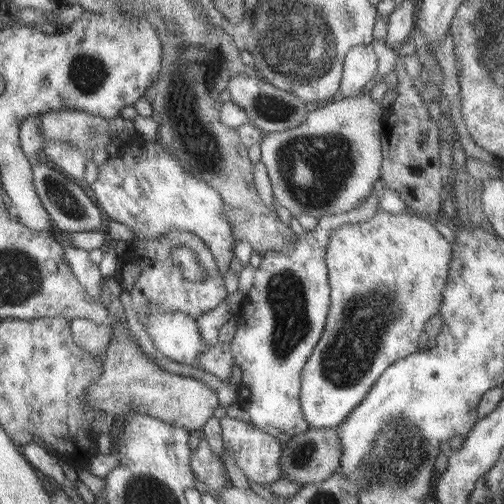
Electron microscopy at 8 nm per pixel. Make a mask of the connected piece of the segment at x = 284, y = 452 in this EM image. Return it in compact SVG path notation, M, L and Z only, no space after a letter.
M338 427L309 429L306 433L294 436L290 443L282 444L280 446L280 467L283 471L283 477L298 481L304 486L320 483L337 473L341 462L341 453L343 452L342 446L340 446L339 430Z

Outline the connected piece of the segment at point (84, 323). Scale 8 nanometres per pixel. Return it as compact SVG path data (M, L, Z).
M70 319L70 332L76 344L102 362L112 340L111 323L97 325L92 319Z

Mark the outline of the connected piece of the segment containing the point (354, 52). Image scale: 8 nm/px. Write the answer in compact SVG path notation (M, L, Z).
M372 45L356 46L345 57L339 93L350 98L359 93L378 73Z

